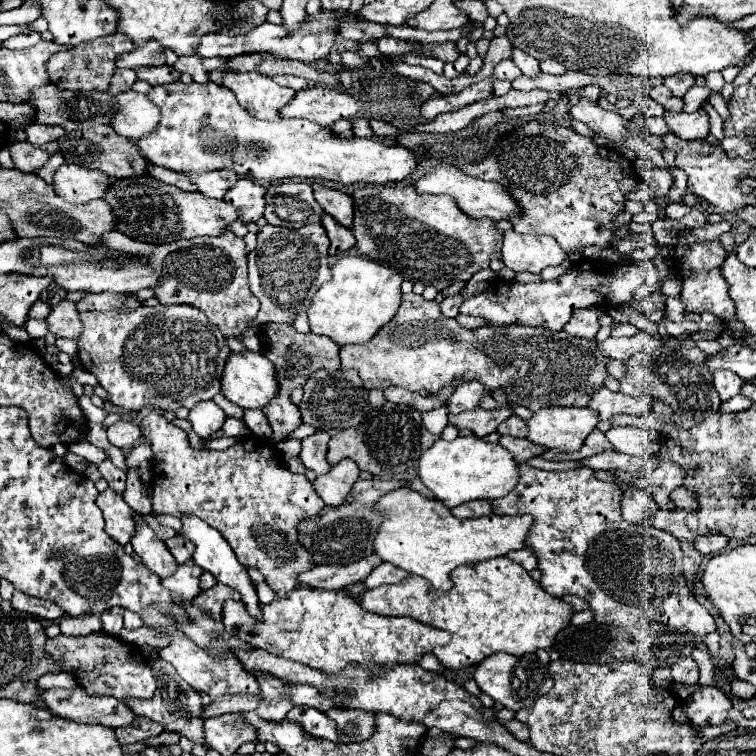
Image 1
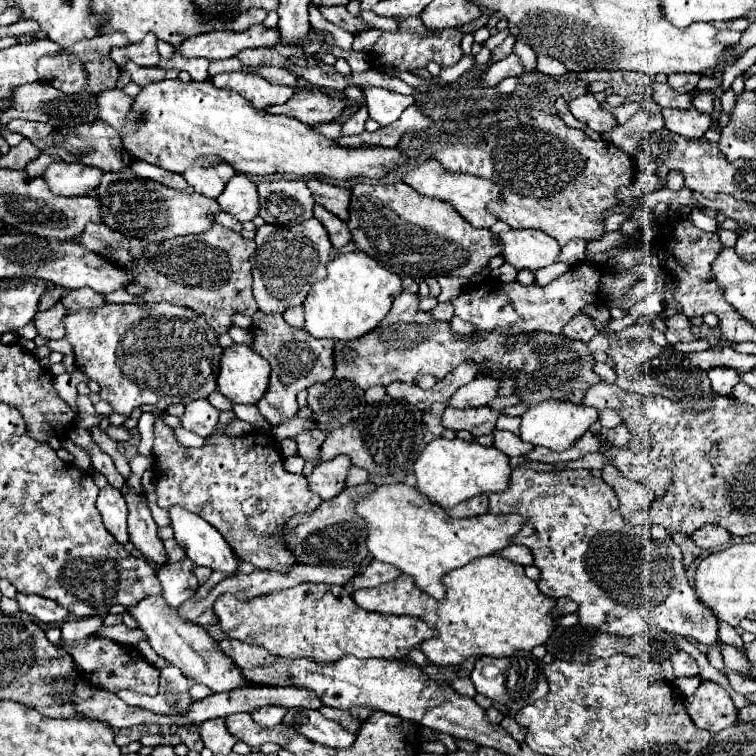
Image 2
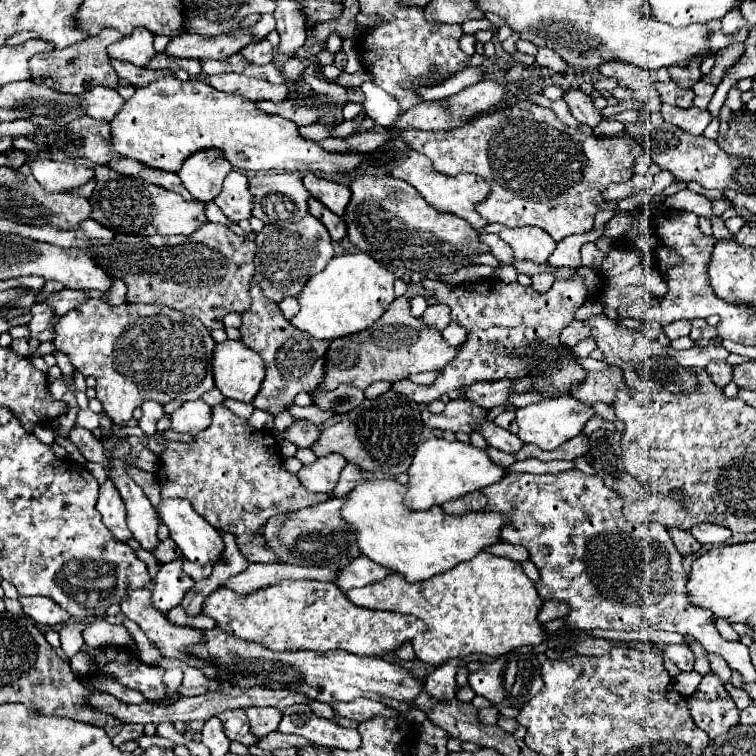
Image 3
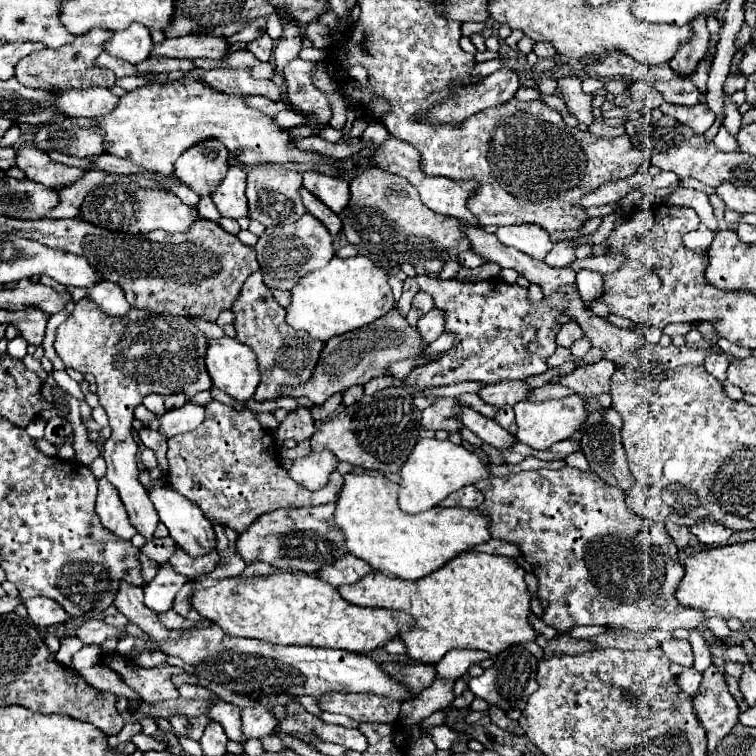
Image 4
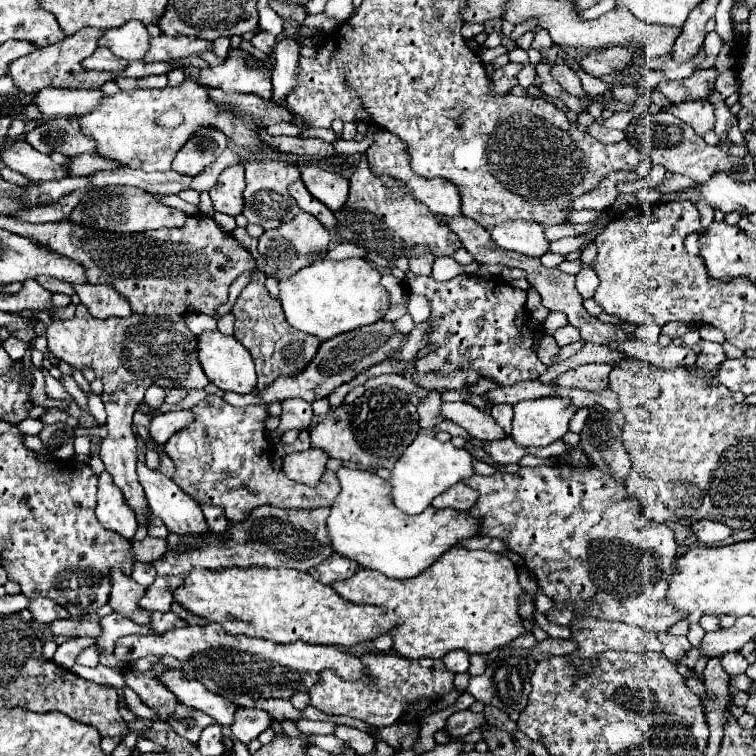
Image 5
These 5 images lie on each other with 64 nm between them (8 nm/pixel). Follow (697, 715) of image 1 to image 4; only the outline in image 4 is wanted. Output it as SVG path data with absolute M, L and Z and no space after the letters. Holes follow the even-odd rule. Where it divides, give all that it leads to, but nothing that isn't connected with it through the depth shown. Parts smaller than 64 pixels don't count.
M710 664L704 672L700 692L694 696L694 708L708 734L708 752L714 752L716 744L720 744L720 740L732 730L740 714L734 696L728 692L726 678L718 672L716 664Z

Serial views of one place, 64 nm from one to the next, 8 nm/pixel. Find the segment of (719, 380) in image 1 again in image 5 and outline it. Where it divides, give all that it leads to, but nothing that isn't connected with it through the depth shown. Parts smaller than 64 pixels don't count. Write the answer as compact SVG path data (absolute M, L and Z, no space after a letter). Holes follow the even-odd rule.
M700 340L698 346L700 346L700 354L698 354L696 364L700 364L702 368L706 368L706 370L716 370L718 364L726 360L724 350L722 350L720 344L708 342L708 340Z

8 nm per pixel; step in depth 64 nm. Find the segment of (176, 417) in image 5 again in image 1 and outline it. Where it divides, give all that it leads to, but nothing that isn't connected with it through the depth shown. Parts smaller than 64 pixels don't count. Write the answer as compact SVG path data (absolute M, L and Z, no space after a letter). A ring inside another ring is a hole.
M212 400L194 404L190 408L190 414L188 414L188 422L192 424L192 430L200 438L212 436L224 424L224 420L226 420L226 414Z

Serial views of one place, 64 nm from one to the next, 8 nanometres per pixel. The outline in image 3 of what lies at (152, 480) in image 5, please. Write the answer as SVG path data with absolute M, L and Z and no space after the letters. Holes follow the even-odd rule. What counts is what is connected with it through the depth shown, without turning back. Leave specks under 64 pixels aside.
M160 498L158 504L158 516L160 520L168 526L170 530L170 538L178 544L178 548L182 550L182 556L198 562L198 564L206 564L206 562L218 562L220 560L220 552L224 548L222 538L218 534L218 530L208 524L194 508L192 504L188 504L188 500L184 498Z

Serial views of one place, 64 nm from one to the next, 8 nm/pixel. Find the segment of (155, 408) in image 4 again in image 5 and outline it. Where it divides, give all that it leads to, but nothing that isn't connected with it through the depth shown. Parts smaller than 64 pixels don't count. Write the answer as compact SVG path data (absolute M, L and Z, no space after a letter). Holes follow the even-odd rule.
M152 384L150 388L148 388L148 392L146 392L146 404L150 404L152 408L160 408L162 404L164 404L164 392L166 392L166 388L160 388L158 384Z

